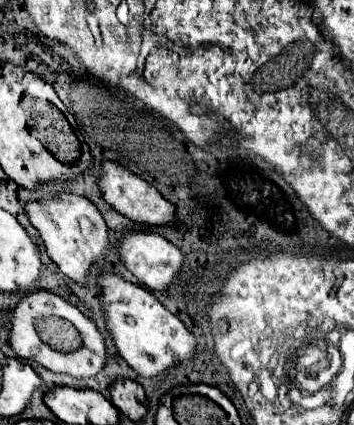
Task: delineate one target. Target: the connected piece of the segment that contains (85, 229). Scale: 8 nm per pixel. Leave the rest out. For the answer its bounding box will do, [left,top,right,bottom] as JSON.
[19,193,107,281]

